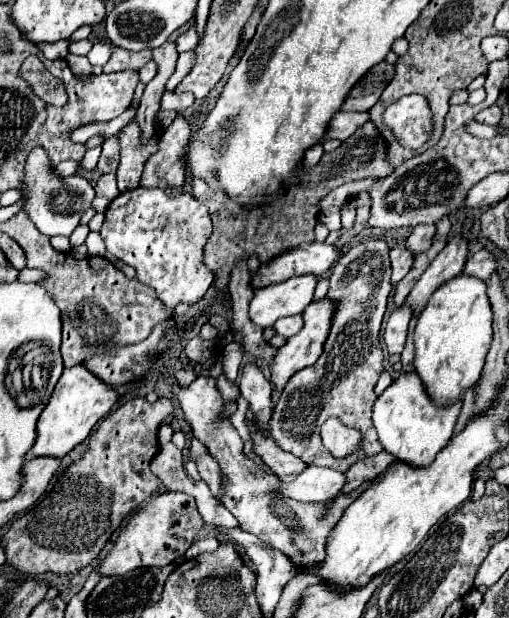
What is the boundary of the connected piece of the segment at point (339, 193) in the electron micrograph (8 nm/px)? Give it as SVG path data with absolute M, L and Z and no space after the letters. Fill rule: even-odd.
M360 180L360 182L348 182L348 184L342 184L342 186L330 190L330 192L328 192L316 206L318 206L320 212L324 212L324 210L328 210L328 208L332 208L332 206L342 208L342 206L346 204L346 200L358 196L360 192L368 192L368 190L372 188L374 182L376 182L376 180Z

